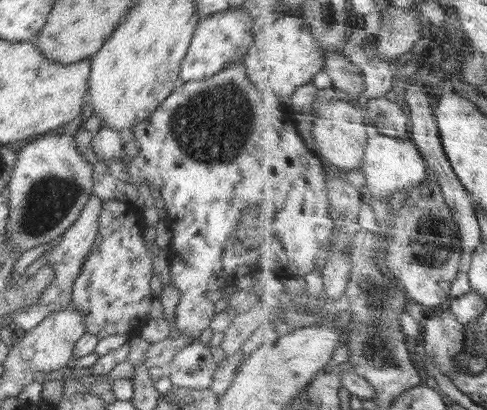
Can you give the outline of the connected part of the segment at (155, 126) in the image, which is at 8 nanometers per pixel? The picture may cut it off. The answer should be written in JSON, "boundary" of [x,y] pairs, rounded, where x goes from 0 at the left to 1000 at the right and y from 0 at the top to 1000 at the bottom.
{"boundary":[[[497,151],[476,156],[468,161],[468,168],[458,168],[435,188],[411,198],[374,200],[300,290],[287,293],[287,300],[273,310],[273,327],[273,339],[283,344],[281,354],[287,361],[283,380],[275,393],[253,380],[253,388],[259,388],[263,434],[271,444],[269,459],[283,461],[287,446],[308,449],[329,468],[333,485],[341,495],[343,527],[337,537],[355,571],[345,605],[349,685],[353,698],[370,712],[372,727],[366,749],[359,754],[359,798],[374,820],[411,822],[411,812],[429,798],[431,783],[441,771],[441,744],[423,727],[423,720],[429,712],[470,700],[491,685],[497,671],[520,680],[532,705],[552,710],[559,720],[577,727],[600,717],[622,676],[653,654],[651,632],[657,615],[676,593],[690,561],[680,524],[684,495],[678,490],[678,476],[674,476],[674,446],[678,446],[680,432],[665,412],[659,383],[645,378],[632,363],[624,334],[612,322],[608,290],[604,290],[591,261],[589,244],[563,220],[556,224],[532,220],[520,202],[513,202],[503,159]]]}

